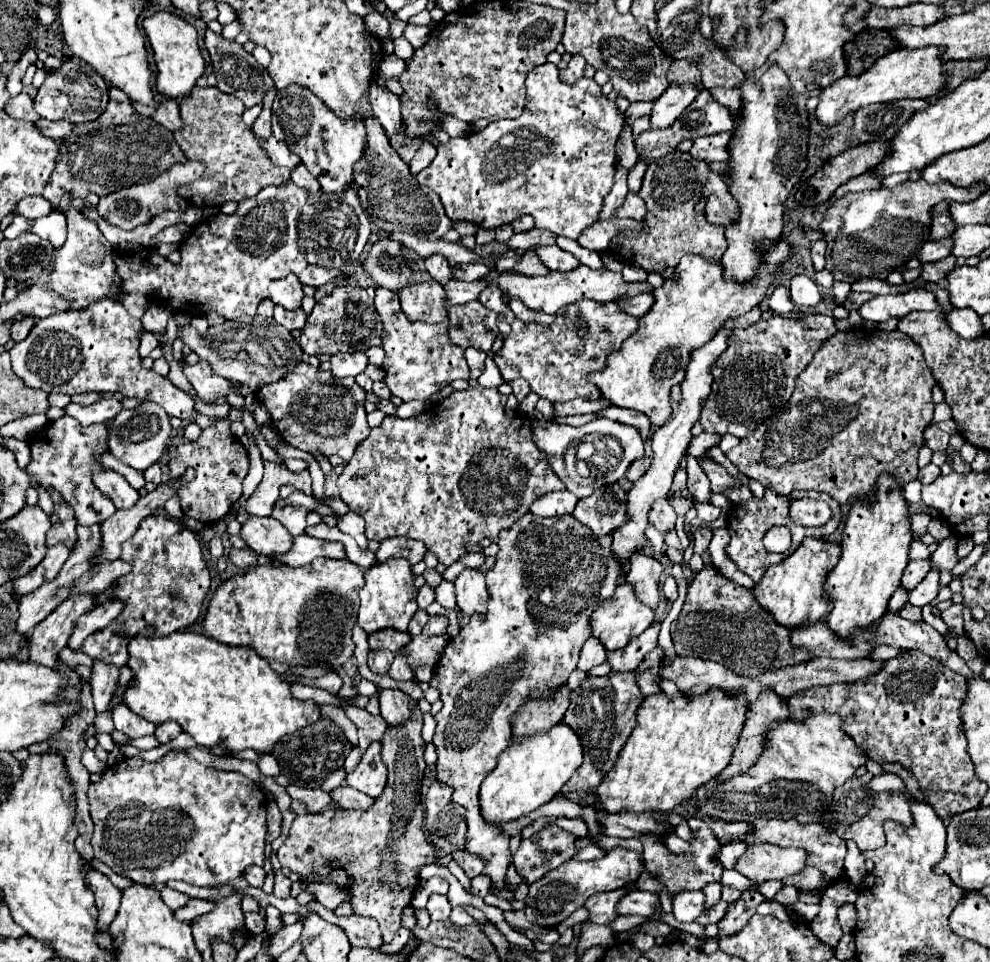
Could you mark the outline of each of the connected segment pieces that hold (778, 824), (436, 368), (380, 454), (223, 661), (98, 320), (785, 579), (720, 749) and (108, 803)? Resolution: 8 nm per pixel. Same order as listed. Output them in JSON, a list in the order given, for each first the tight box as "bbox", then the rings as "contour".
[{"bbox":[754,820,846,882],"contour":[[[754,820],[754,836],[762,842],[776,844],[776,846],[798,846],[804,850],[810,850],[808,864],[816,866],[818,870],[824,872],[824,876],[834,882],[842,876],[844,872],[844,854],[846,854],[846,842],[836,834],[830,832],[830,828],[820,826],[820,824],[800,824],[792,820]]]},{"bbox":[374,288,470,402],"contour":[[[376,288],[374,306],[384,326],[382,328],[382,348],[386,350],[386,358],[382,362],[382,368],[386,372],[384,382],[388,384],[394,396],[402,398],[404,402],[426,400],[456,378],[464,378],[464,380],[470,378],[464,350],[448,342],[448,334],[446,334],[448,322],[442,324],[410,322],[400,308],[398,294],[384,288]]]},{"bbox":[338,388,564,566],"contour":[[[468,388],[464,392],[452,392],[448,398],[444,398],[440,404],[428,408],[426,412],[414,416],[414,418],[398,418],[398,416],[386,416],[384,422],[378,428],[372,428],[370,436],[356,448],[356,454],[352,456],[352,460],[344,466],[344,472],[338,476],[338,490],[340,490],[340,498],[348,504],[348,508],[356,514],[360,514],[366,520],[366,536],[368,540],[386,540],[392,536],[404,536],[404,538],[414,538],[414,540],[422,540],[426,544],[428,550],[432,550],[438,560],[446,566],[454,564],[456,560],[460,560],[462,556],[468,554],[466,544],[480,544],[480,540],[490,538],[496,540],[500,530],[512,526],[516,520],[520,520],[524,514],[530,512],[530,506],[536,498],[540,498],[546,492],[552,490],[562,490],[564,482],[560,482],[560,478],[554,474],[554,470],[548,464],[548,456],[544,452],[540,452],[540,448],[534,442],[534,428],[532,428],[532,420],[528,416],[510,416],[506,412],[506,396],[498,392],[498,388]]]},{"bbox":[122,630,320,754],"contour":[[[176,630],[170,636],[156,636],[152,632],[136,634],[128,644],[128,668],[132,670],[132,684],[122,694],[122,704],[126,704],[134,714],[160,724],[164,720],[176,720],[180,728],[190,734],[196,744],[202,746],[224,746],[228,750],[240,752],[246,748],[258,754],[272,752],[272,746],[292,730],[308,726],[320,718],[318,704],[312,700],[296,700],[290,694],[290,686],[272,664],[256,654],[250,646],[226,646],[208,638],[204,634]]]},{"bbox":[10,300,194,420],"contour":[[[98,300],[86,310],[70,310],[64,314],[38,320],[28,338],[16,342],[10,350],[12,370],[24,380],[26,386],[44,392],[80,394],[80,392],[122,392],[124,396],[150,400],[160,404],[170,416],[192,420],[194,400],[176,388],[166,376],[142,368],[138,354],[138,336],[142,322],[126,312],[118,300]]]},{"bbox":[752,538,840,630],"contour":[[[806,538],[792,556],[766,570],[764,578],[752,588],[752,594],[756,596],[760,606],[764,606],[774,616],[774,620],[788,630],[816,624],[830,610],[828,602],[824,602],[822,586],[826,582],[828,572],[836,566],[838,558],[840,558],[838,544],[828,540]]]},{"bbox":[596,690,744,816],"contour":[[[720,690],[692,696],[690,706],[684,710],[676,710],[666,694],[644,698],[636,712],[638,724],[624,750],[620,750],[616,766],[596,788],[596,800],[602,806],[600,812],[604,816],[622,810],[672,812],[730,764],[744,720],[744,698],[728,698],[726,694],[720,694]]]},{"bbox":[88,750,266,886],"contour":[[[170,750],[166,756],[162,756],[156,762],[146,762],[142,758],[126,758],[118,764],[112,764],[100,778],[100,782],[90,784],[88,788],[88,800],[90,800],[90,816],[94,822],[94,836],[92,836],[92,846],[94,846],[94,858],[100,862],[108,864],[116,874],[126,876],[134,882],[144,882],[148,886],[154,884],[166,884],[168,880],[182,880],[192,886],[224,886],[230,880],[236,880],[242,876],[246,866],[258,864],[262,866],[266,860],[266,806],[264,806],[264,792],[262,788],[246,778],[240,772],[222,772],[216,768],[202,766],[186,756],[184,750]]]}]

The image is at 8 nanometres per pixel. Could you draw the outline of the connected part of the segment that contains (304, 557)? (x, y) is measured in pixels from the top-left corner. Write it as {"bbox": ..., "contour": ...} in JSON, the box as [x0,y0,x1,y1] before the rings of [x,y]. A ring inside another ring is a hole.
{"bbox":[274,534,346,566],"contour":[[[308,534],[296,536],[292,550],[288,554],[284,554],[284,556],[274,556],[274,560],[278,564],[286,564],[286,566],[306,566],[306,564],[314,562],[320,556],[346,560],[344,546],[340,542],[318,540],[318,538],[312,538]]]}

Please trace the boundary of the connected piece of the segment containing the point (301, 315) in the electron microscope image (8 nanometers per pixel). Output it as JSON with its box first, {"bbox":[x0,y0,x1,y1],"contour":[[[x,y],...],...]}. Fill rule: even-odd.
{"bbox":[274,306,306,330],"contour":[[[276,306],[274,308],[274,320],[278,324],[282,324],[284,328],[288,330],[296,330],[296,328],[302,328],[306,324],[306,312],[302,308],[298,310],[286,310],[284,306]]]}

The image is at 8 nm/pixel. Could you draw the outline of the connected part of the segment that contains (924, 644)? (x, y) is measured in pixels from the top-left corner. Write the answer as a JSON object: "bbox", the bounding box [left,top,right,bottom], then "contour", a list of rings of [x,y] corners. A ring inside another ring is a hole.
{"bbox":[864,612,974,680],"contour":[[[886,612],[884,618],[874,626],[874,632],[864,634],[864,640],[872,640],[876,644],[900,646],[906,650],[922,650],[930,658],[962,674],[966,680],[974,678],[974,672],[966,666],[966,662],[946,646],[944,636],[926,622],[910,622],[898,614]]]}

